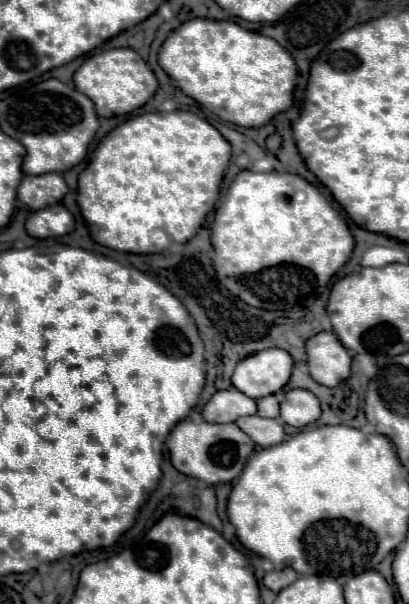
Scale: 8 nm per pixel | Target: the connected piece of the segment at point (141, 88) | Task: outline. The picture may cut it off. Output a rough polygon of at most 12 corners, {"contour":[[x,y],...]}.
{"contour":[[133,49],[91,55],[73,75],[101,117],[127,115],[157,91]]}

